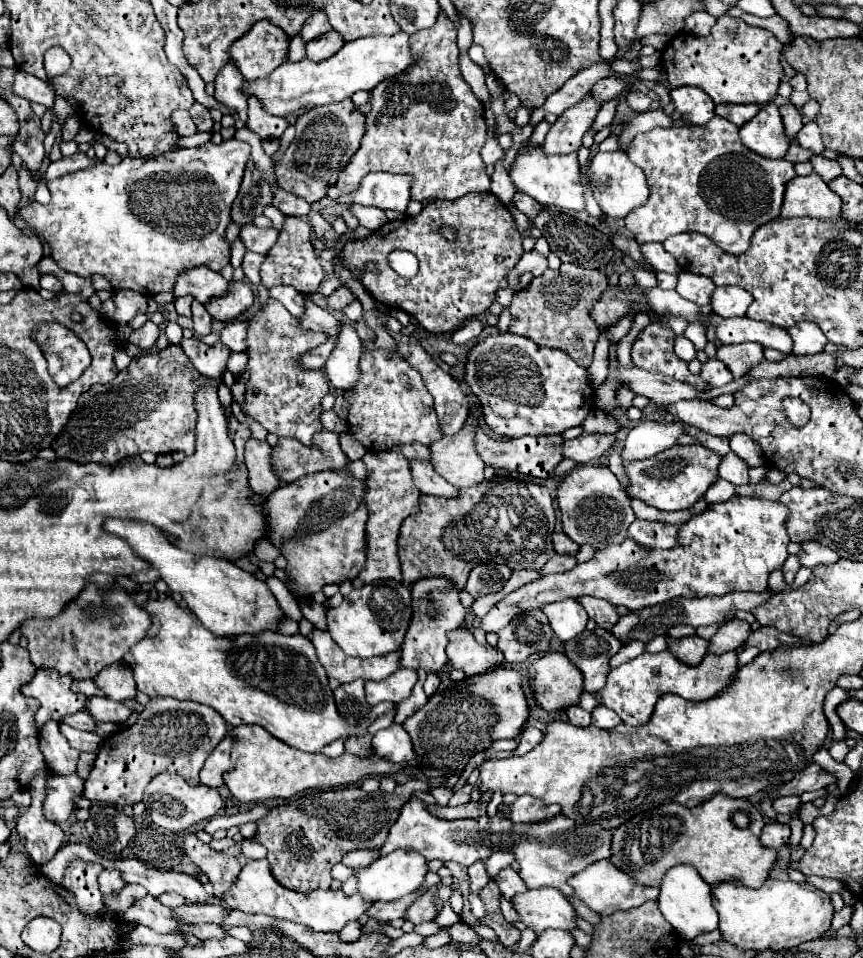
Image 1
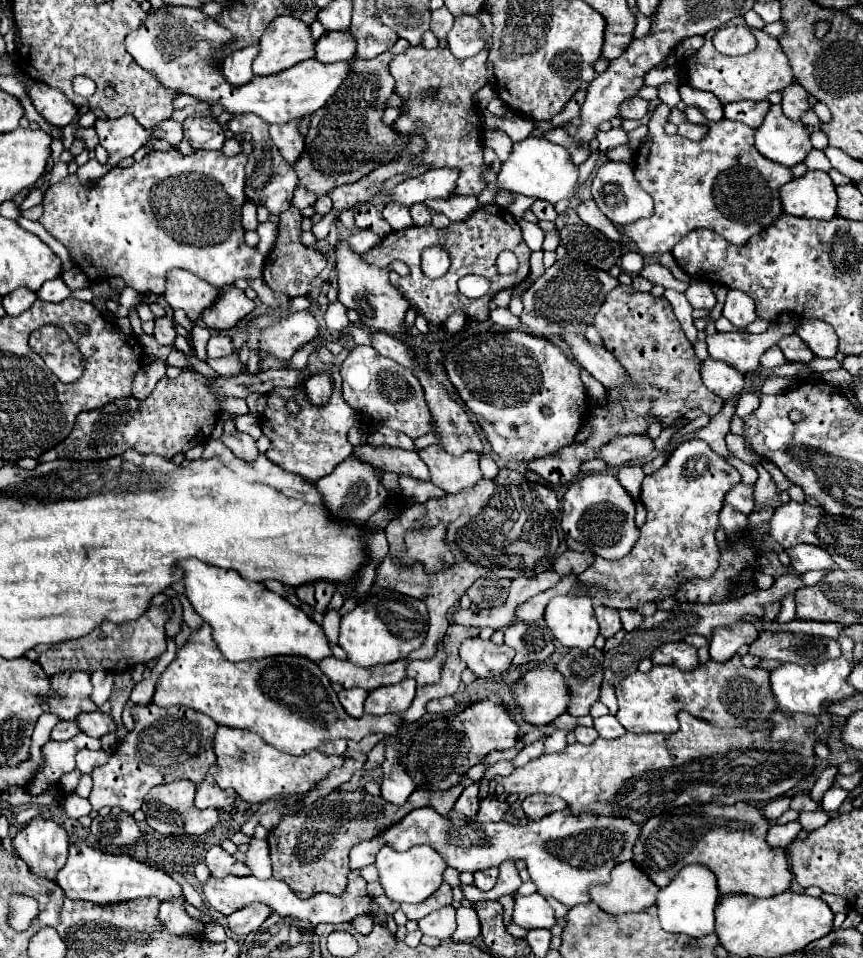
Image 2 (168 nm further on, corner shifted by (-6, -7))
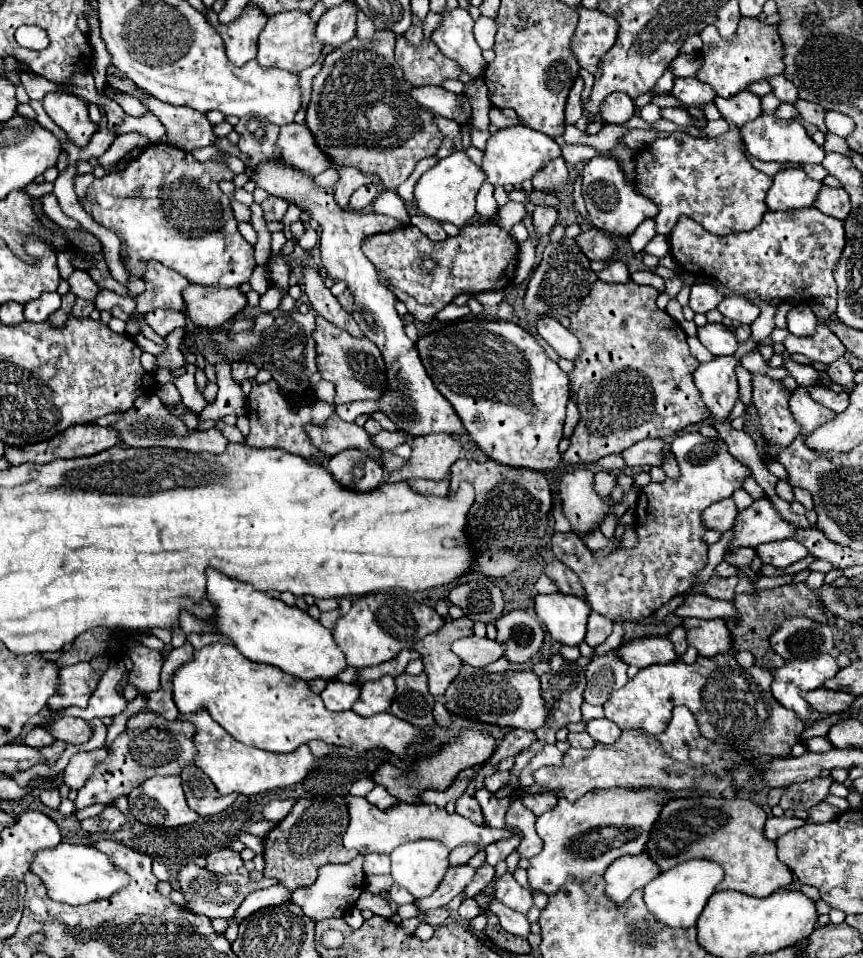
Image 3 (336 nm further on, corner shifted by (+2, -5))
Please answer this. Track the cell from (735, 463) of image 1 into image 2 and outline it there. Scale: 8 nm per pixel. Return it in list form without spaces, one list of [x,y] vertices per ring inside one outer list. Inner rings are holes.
[[[739,482],[735,488],[731,488],[731,492],[727,492],[725,502],[737,512],[751,514],[753,512],[753,486],[745,486],[743,482]]]

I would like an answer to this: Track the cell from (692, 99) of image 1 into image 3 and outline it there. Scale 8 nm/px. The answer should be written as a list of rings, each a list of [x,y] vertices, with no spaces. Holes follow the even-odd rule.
[[[675,78],[675,86],[671,94],[685,106],[695,106],[695,108],[703,108],[711,104],[715,98],[711,86],[699,82],[697,78]]]

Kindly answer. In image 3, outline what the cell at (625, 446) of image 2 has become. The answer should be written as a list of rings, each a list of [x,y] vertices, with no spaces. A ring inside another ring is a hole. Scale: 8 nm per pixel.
[[[639,440],[635,446],[623,450],[625,466],[661,466],[663,460],[663,440]]]

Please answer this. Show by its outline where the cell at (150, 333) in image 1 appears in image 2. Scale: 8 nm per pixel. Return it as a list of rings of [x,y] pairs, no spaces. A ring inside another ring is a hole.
[[[169,310],[163,318],[155,320],[155,340],[161,346],[171,346],[177,338],[177,330],[175,330],[175,322],[173,322],[173,312]]]

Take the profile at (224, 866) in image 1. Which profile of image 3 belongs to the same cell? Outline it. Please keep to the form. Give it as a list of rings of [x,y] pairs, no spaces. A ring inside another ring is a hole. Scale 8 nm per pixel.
[[[221,848],[213,854],[207,856],[207,870],[215,874],[227,874],[227,872],[239,872],[239,874],[249,874],[243,866],[243,860],[239,852],[233,852],[231,848]]]

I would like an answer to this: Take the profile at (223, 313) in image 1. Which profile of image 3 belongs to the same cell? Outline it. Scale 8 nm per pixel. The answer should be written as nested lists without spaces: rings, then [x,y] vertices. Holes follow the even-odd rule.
[[[191,284],[183,290],[187,300],[187,316],[199,328],[219,328],[235,318],[245,306],[247,298],[239,288],[217,288]]]

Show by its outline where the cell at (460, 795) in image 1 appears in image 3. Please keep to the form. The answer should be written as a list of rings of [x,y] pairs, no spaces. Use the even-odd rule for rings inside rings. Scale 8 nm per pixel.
[[[461,794],[457,800],[455,800],[455,812],[459,816],[465,816],[469,818],[471,822],[475,824],[483,824],[483,814],[481,814],[481,808],[477,804],[477,800],[469,794]]]

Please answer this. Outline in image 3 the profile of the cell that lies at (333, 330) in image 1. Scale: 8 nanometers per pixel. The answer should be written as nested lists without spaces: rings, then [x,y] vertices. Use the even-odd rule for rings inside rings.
[[[233,362],[231,370],[233,370],[233,372],[231,372],[231,374],[233,374],[233,380],[235,380],[235,382],[243,382],[243,380],[247,380],[247,378],[253,378],[259,368],[257,368],[257,366],[251,366],[251,362]]]

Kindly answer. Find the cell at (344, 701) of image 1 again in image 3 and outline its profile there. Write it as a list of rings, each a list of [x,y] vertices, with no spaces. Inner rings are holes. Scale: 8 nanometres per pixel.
[[[331,680],[327,684],[327,688],[321,692],[321,698],[325,702],[325,706],[333,712],[343,712],[343,710],[351,710],[351,706],[357,702],[359,698],[359,686],[355,684],[343,684],[337,680]]]

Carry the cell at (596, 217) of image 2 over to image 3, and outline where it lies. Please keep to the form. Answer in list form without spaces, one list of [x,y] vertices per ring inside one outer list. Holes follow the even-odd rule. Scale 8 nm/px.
[[[555,158],[547,164],[547,170],[541,170],[533,176],[533,190],[543,190],[551,194],[561,194],[569,184],[569,168],[563,158]]]

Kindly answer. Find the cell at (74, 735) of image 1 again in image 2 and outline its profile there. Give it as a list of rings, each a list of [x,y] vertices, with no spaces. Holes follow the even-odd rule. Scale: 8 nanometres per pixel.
[[[81,750],[77,754],[77,768],[81,770],[81,774],[91,774],[91,770],[95,766],[99,766],[99,756],[101,752],[93,752],[93,750]]]

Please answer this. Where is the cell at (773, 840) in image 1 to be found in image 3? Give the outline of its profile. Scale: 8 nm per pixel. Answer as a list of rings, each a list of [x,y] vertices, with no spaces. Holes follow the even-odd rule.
[[[781,816],[781,818],[769,818],[767,820],[767,824],[765,824],[765,836],[769,838],[769,840],[777,840],[779,836],[783,836],[783,834],[787,834],[789,830],[793,830],[793,828],[799,828],[799,826],[803,826],[805,824],[805,820],[801,820],[801,818],[787,818],[787,816]]]

